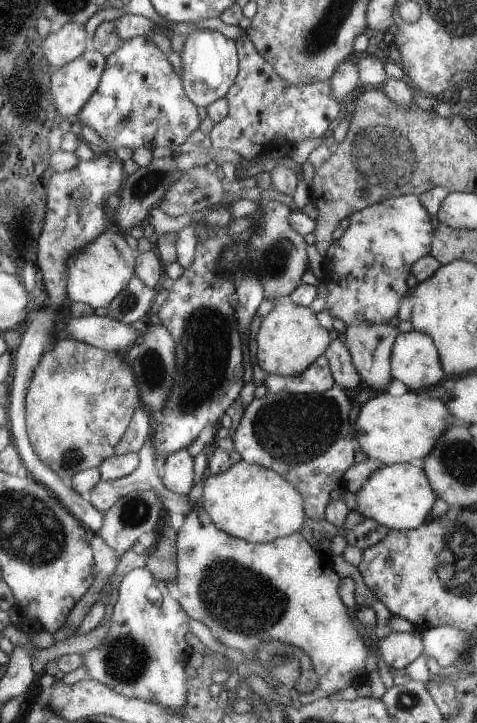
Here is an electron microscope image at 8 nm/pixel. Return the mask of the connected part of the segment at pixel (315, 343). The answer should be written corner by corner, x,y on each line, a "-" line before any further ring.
276,303
270,313
261,320
256,342
256,360
268,374
295,375
303,373
310,365
322,357
334,338
316,320
316,314
309,307
296,303

